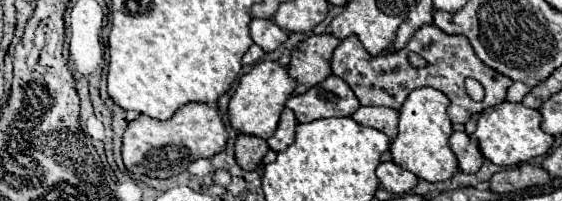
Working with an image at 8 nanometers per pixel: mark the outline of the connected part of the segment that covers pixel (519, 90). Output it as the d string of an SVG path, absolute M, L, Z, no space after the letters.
M517 81L517 83L513 83L509 89L507 89L507 101L521 101L527 93L531 91L531 87L527 87L525 83L521 83L521 81Z

